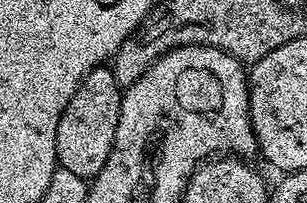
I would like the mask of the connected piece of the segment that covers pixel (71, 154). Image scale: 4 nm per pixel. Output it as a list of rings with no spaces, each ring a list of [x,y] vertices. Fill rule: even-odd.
[[[100,67],[83,77],[79,90],[69,99],[65,111],[61,111],[61,123],[57,123],[55,160],[58,168],[73,171],[73,175],[81,175],[84,179],[94,179],[98,175],[115,142],[122,102],[121,86],[111,68]]]

